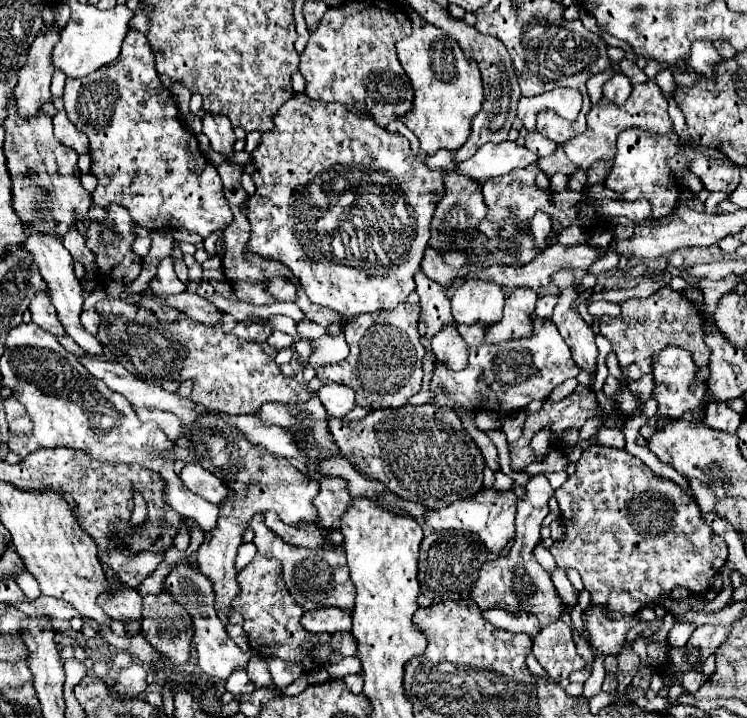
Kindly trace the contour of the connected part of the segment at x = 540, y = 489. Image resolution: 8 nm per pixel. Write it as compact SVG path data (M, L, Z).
M537 474L529 480L525 498L519 500L519 504L517 504L517 522L515 522L517 536L515 536L509 556L485 562L479 568L479 578L475 582L475 588L471 590L473 592L471 598L481 610L501 608L501 610L513 612L513 614L527 612L539 620L539 628L543 628L543 624L557 622L565 614L565 604L559 598L559 594L555 592L555 586L553 586L549 574L533 556L533 548L539 542L541 522L549 514L547 502L551 496L553 496L553 488L545 474Z

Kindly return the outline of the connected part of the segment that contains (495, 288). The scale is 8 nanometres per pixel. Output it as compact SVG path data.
M467 278L451 298L453 318L457 320L457 324L495 324L503 316L503 304L503 288L483 278Z

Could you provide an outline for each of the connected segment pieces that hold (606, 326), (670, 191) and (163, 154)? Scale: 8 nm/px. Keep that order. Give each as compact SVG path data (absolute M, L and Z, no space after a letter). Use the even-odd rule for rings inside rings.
M667 286L649 298L628 299L619 305L621 312L617 317L600 318L600 332L605 338L609 338L612 350L625 374L625 380L621 380L623 386L639 380L643 374L649 374L653 358L657 358L657 354L665 346L681 346L683 350L689 350L697 366L709 364L709 348L705 346L701 334L701 312L697 312L697 306L693 306L693 302L689 302L681 292L675 292L671 290L671 286Z
M637 128L621 132L619 134L619 140L617 140L617 156L613 160L613 168L611 168L609 176L605 178L605 186L609 190L613 190L613 192L619 192L621 194L621 200L637 200L639 196L641 198L649 198L651 204L653 204L651 218L663 218L665 214L671 214L677 208L677 198L681 194L679 184L675 180L675 174L667 166L667 160L677 154L677 140L679 138L677 138L675 132L669 132L669 134L653 134L653 132L637 130Z
M131 30L125 36L117 62L111 62L85 78L67 78L63 102L69 120L83 130L91 142L91 172L99 180L99 186L93 192L93 202L97 206L107 208L111 202L115 202L129 210L129 216L137 226L149 230L185 228L201 238L207 238L233 222L233 212L225 200L215 166L209 164L201 154L197 138L187 132L185 124L177 116L179 110L173 94L157 78L153 50L149 48L145 34Z

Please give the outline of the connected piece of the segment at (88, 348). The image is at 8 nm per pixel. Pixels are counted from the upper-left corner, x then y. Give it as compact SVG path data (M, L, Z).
M27 230L27 244L25 244L25 248L33 254L35 264L39 266L39 272L41 272L45 284L47 284L47 292L49 292L49 296L51 296L51 302L53 302L53 306L55 306L55 310L57 310L57 316L59 316L61 324L65 326L65 332L67 332L67 334L77 342L77 346L83 348L85 352L95 354L95 356L103 354L101 342L83 328L81 318L79 318L79 316L81 316L81 310L83 310L83 288L81 288L79 280L77 280L75 274L73 274L73 258L71 258L69 250L61 244L61 240L59 240L57 236L35 234L35 232L31 232L31 230Z

